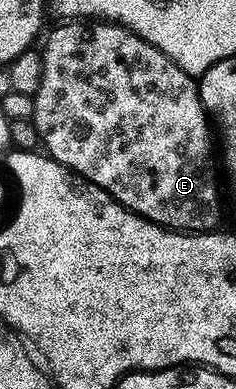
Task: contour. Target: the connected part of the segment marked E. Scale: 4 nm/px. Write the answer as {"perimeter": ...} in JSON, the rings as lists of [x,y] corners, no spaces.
{"perimeter":[[[68,19],[63,23],[56,23],[52,30],[47,30],[43,38],[42,52],[42,83],[38,83],[38,91],[32,102],[31,122],[36,125],[39,140],[46,150],[47,156],[53,157],[58,163],[62,163],[67,169],[71,169],[78,177],[94,183],[99,189],[105,189],[111,197],[122,207],[126,207],[131,213],[145,217],[156,225],[162,225],[166,229],[177,231],[212,231],[217,228],[220,221],[220,209],[212,205],[216,201],[216,169],[212,166],[212,129],[210,115],[204,109],[200,98],[200,87],[197,78],[191,73],[182,71],[182,67],[167,57],[158,47],[146,43],[134,31],[130,31],[124,25],[118,25],[115,21],[103,19]]]}

